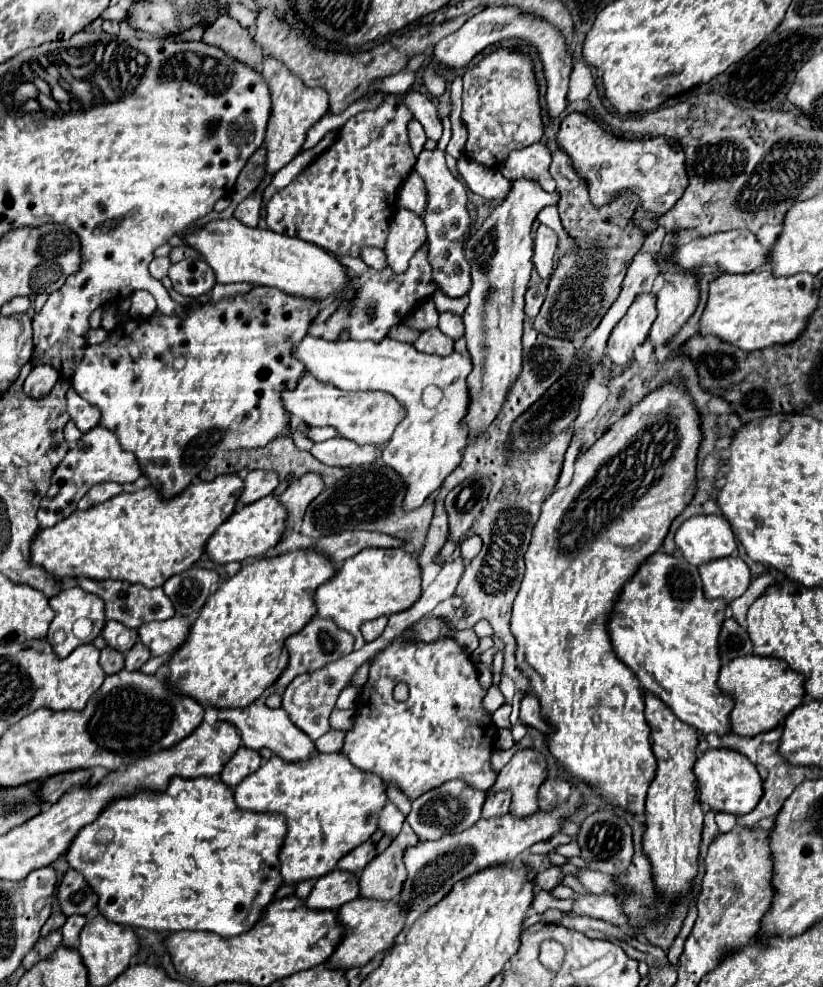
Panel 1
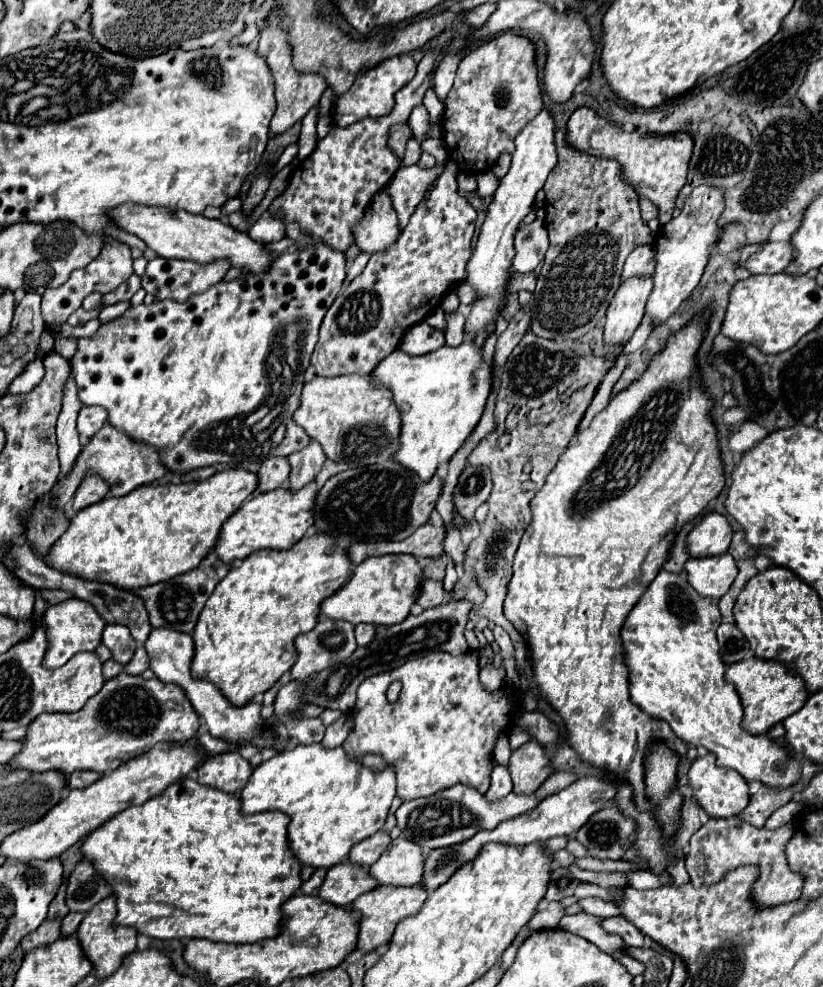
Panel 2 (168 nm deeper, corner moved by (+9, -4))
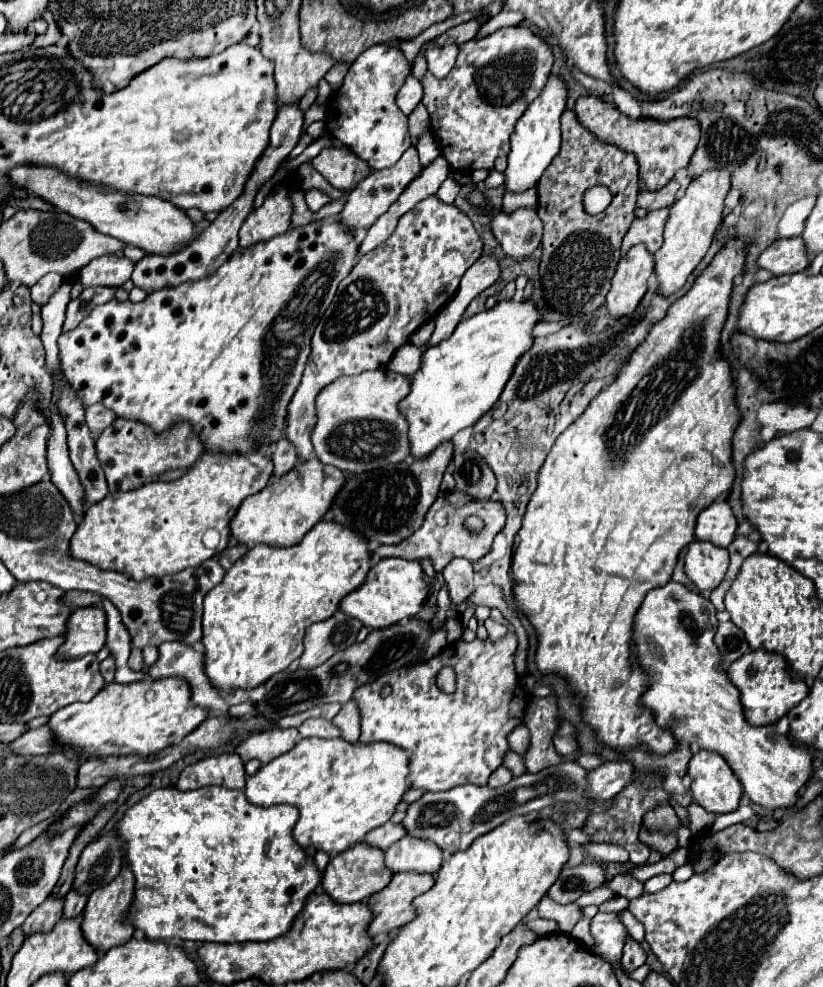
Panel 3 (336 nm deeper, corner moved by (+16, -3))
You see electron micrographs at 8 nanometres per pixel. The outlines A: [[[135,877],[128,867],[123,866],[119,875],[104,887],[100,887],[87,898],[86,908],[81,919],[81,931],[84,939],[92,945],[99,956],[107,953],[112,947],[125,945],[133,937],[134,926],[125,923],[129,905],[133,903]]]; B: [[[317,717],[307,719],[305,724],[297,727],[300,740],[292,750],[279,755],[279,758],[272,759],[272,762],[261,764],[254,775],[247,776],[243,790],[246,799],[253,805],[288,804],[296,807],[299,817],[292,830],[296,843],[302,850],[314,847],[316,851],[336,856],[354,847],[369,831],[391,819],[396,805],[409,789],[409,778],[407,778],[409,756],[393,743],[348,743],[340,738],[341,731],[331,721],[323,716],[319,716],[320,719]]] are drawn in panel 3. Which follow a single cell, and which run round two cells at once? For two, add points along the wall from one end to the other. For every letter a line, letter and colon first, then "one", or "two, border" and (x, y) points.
A: one
B: two, border (339, 738), (310, 736), (300, 739)

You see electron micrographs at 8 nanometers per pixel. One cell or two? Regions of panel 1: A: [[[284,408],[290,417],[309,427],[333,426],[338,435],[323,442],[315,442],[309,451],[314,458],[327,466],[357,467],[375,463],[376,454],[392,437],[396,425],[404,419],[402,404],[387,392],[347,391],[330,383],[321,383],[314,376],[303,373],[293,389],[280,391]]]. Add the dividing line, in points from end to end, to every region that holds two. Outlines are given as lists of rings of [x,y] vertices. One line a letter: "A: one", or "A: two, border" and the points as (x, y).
A: two, border (338, 435), (348, 437), (360, 444), (380, 443), (382, 445)

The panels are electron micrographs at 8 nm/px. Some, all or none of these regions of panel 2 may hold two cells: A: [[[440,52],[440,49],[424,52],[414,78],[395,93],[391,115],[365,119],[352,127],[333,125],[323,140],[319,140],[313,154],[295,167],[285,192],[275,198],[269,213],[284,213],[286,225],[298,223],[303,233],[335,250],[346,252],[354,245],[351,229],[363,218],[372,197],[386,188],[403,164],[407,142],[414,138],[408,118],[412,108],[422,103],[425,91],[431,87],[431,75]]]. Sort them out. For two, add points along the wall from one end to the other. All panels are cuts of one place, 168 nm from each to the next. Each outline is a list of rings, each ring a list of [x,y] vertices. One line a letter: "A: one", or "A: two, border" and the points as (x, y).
A: two, border (407, 122), (395, 123), (387, 132), (386, 145), (402, 162)

